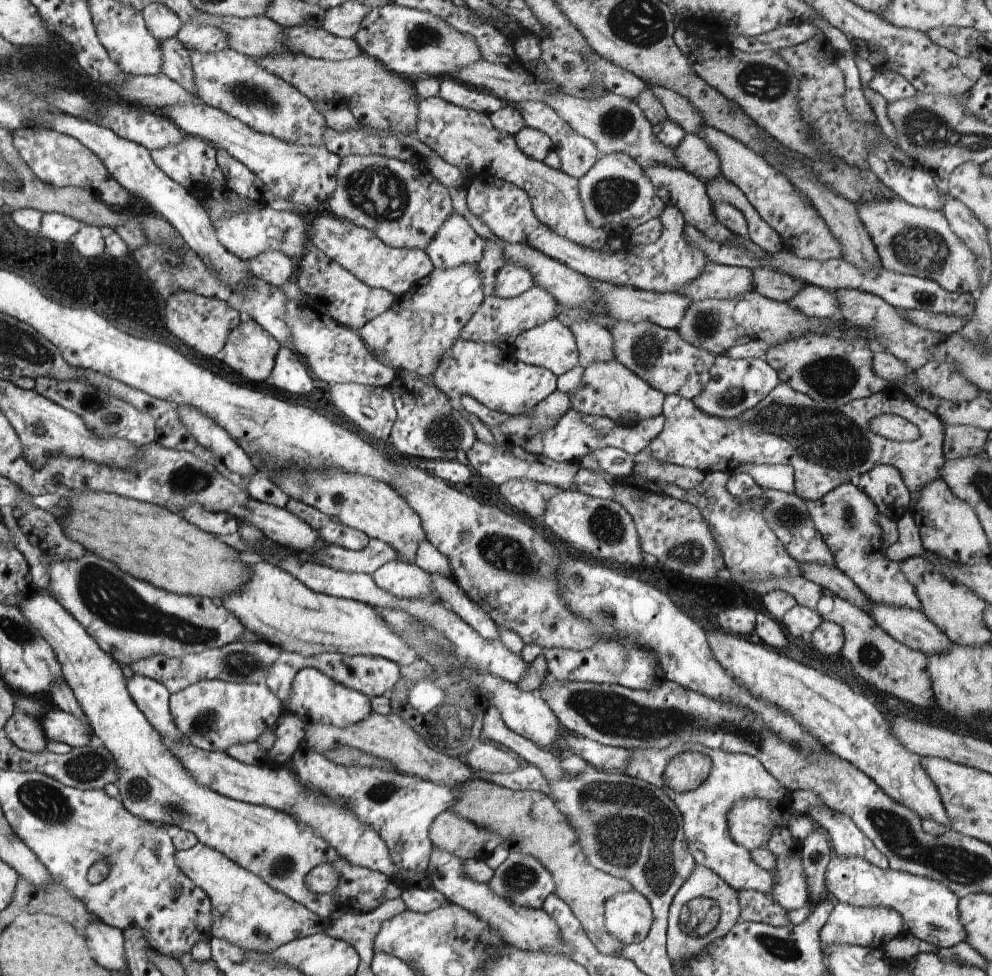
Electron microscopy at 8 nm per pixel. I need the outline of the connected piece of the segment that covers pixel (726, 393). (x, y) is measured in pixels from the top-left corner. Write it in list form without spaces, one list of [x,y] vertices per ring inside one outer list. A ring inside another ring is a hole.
[[[721,354],[715,356],[708,371],[709,378],[703,390],[692,401],[702,413],[714,417],[738,417],[743,411],[752,409],[765,398],[778,383],[776,372],[762,358],[732,359]]]

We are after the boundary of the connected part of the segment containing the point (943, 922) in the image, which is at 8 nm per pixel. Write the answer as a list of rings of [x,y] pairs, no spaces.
[[[832,853],[824,872],[828,896],[837,903],[854,907],[883,907],[899,913],[903,933],[935,944],[939,949],[956,945],[965,938],[965,931],[958,919],[958,898],[945,885],[933,879],[911,873],[877,868],[858,856],[837,857]]]

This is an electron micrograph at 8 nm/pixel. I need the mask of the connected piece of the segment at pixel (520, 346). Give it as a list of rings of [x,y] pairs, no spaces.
[[[556,319],[519,333],[508,353],[525,364],[546,368],[556,377],[578,364],[573,335]]]

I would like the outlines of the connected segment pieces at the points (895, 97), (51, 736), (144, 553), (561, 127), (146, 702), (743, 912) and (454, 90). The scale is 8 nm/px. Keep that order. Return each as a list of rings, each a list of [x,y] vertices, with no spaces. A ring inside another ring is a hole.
[[[875,70],[868,87],[880,94],[887,104],[911,98],[915,94],[914,88],[901,75],[893,71]]]
[[[49,710],[38,718],[46,740],[64,742],[71,747],[84,747],[91,740],[92,731],[73,715],[64,711]]]
[[[87,489],[61,500],[66,500],[66,514],[55,520],[69,540],[106,561],[117,562],[122,572],[127,572],[131,564],[127,574],[157,588],[218,601],[233,590],[233,578],[251,577],[252,572],[239,560],[236,551],[166,507]]]
[[[519,101],[511,104],[522,116],[524,126],[547,135],[550,140],[550,150],[553,151],[560,160],[558,169],[567,176],[574,179],[580,179],[593,166],[598,154],[595,146],[590,140],[579,136],[560,116],[557,116],[549,106],[539,101]]]
[[[133,673],[127,680],[127,690],[137,708],[143,712],[161,739],[177,741],[184,739],[173,722],[168,709],[168,690],[152,678]]]
[[[754,890],[737,893],[740,908],[739,920],[745,922],[763,923],[774,927],[788,925],[786,910],[781,908],[771,897],[771,894],[761,894]]]
[[[449,76],[440,79],[437,96],[455,106],[476,110],[488,116],[503,106],[491,93],[481,92],[481,89],[461,83]]]

